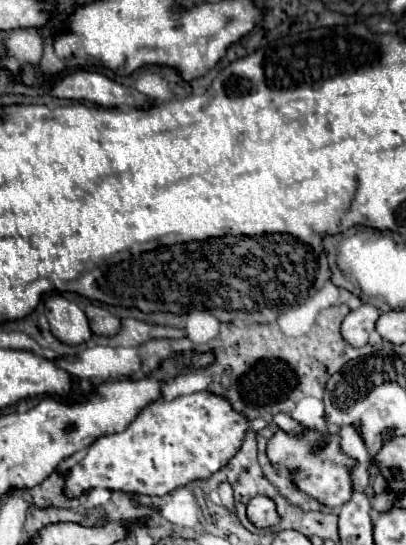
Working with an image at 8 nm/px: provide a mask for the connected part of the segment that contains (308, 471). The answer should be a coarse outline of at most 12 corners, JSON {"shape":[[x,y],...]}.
{"shape":[[278,429],[266,455],[326,507],[352,497],[358,461],[336,433]]}

